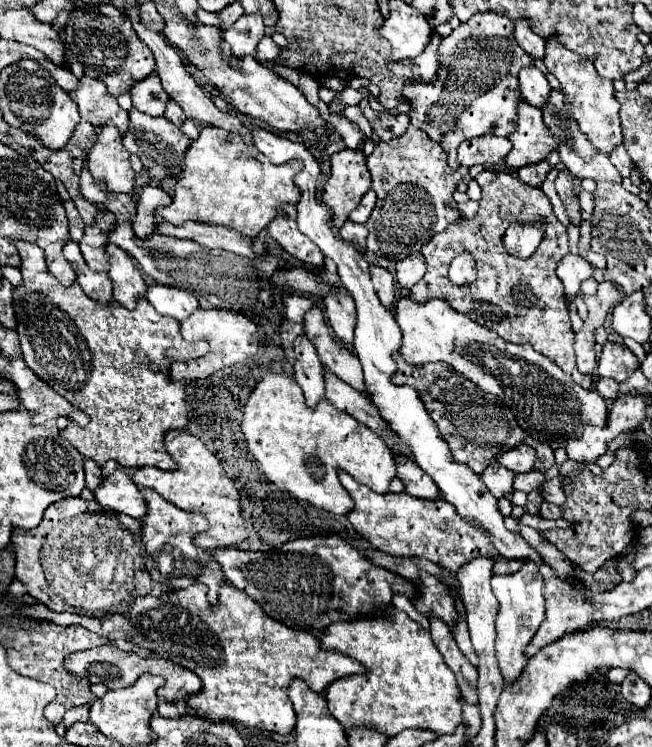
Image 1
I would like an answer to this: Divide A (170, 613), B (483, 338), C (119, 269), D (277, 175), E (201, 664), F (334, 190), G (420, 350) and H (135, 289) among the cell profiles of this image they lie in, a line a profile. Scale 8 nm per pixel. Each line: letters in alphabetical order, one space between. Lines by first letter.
A E
B G
C H
D
F

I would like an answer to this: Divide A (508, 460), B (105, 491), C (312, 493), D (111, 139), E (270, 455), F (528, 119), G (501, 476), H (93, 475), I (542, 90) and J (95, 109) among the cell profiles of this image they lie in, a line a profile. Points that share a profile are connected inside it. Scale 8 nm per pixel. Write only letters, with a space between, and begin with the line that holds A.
A
B
C E
D
F
G
H
I
J

